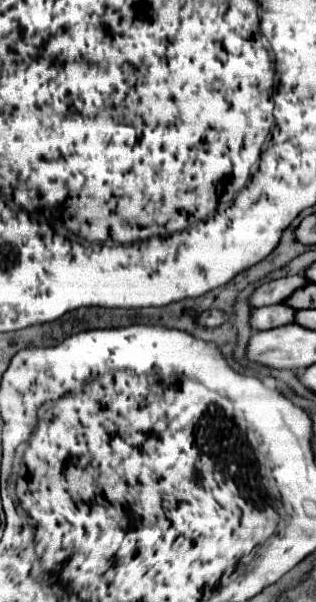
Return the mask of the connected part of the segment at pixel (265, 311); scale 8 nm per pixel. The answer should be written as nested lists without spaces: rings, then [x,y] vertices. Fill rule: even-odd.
[[[287,304],[255,308],[251,312],[251,326],[255,330],[271,330],[271,328],[277,328],[277,326],[293,324],[295,322],[295,314],[297,314],[297,310],[287,306]]]

